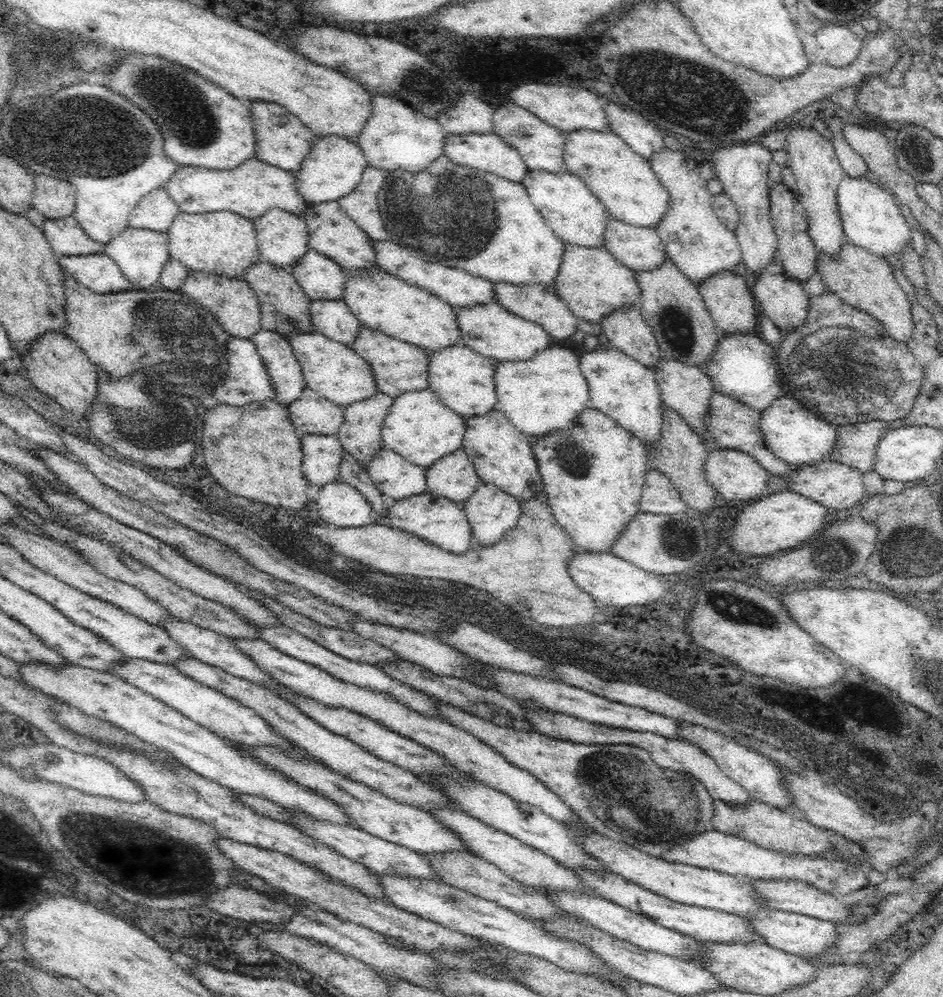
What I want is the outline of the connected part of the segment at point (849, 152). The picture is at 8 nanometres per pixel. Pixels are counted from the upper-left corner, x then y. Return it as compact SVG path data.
M838 119L829 120L830 130L833 133L833 148L835 155L845 172L846 177L862 178L869 172L868 165L862 156L854 151L846 141L844 141L842 134L842 127L844 126Z

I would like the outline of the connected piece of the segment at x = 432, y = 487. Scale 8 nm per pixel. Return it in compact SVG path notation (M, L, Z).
M463 449L427 467L426 480L430 493L461 505L482 483Z

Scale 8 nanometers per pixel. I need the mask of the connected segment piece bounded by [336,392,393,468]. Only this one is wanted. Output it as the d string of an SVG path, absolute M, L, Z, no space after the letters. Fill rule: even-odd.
M378 392L344 410L344 424L337 432L343 450L366 468L383 450L381 428L393 405L393 397Z

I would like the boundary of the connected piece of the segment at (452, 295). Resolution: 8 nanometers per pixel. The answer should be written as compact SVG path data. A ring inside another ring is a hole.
M384 240L384 242L373 241L372 243L374 243L378 266L382 270L412 286L429 290L433 295L440 297L440 299L446 301L455 309L472 308L476 304L496 302L496 291L494 291L496 287L494 287L494 283L490 282L490 280L472 276L459 268L427 261L415 255L409 247L403 247L392 240Z

